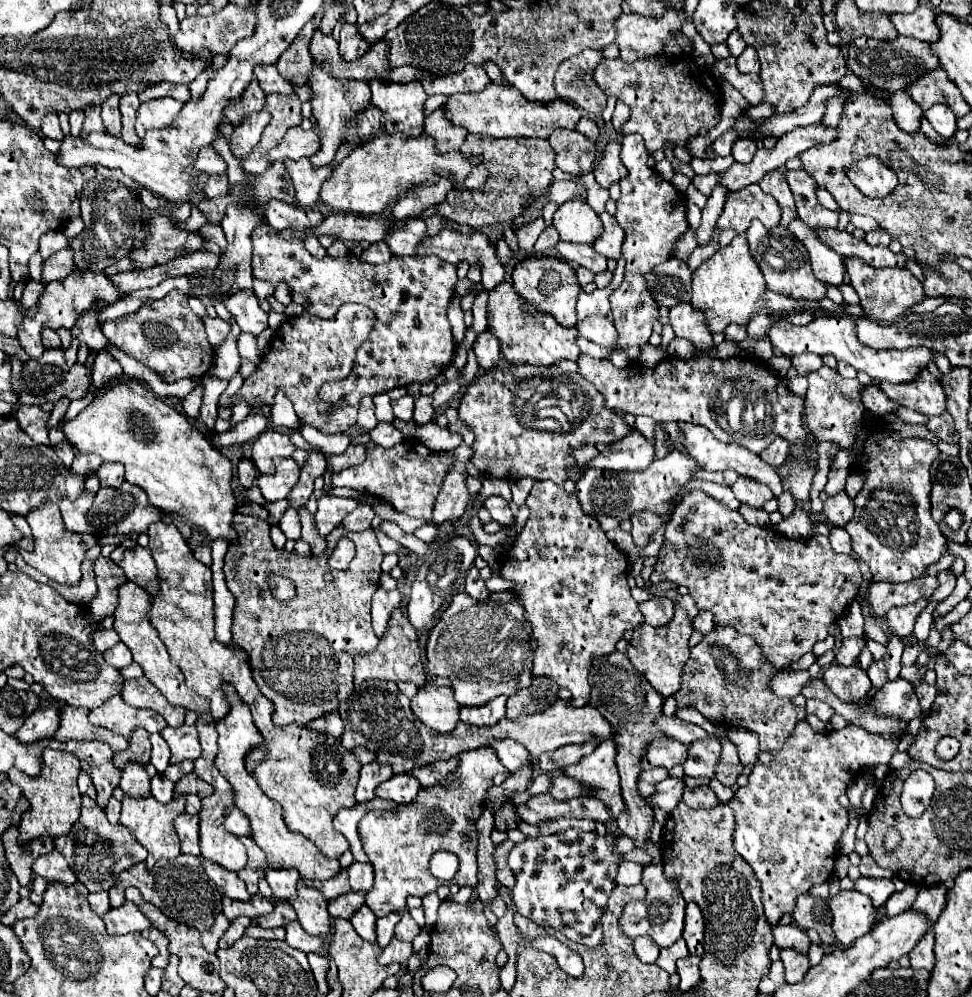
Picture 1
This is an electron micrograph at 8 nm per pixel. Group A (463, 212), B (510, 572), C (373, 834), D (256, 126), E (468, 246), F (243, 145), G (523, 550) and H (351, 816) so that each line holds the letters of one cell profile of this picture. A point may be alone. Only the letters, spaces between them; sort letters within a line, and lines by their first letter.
A
B G
C
D F
E
H

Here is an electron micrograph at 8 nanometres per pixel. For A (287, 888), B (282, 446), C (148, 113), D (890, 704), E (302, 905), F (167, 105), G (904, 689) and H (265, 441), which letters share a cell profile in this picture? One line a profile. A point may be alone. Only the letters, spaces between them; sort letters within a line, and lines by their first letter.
A
B H
C F
D G
E

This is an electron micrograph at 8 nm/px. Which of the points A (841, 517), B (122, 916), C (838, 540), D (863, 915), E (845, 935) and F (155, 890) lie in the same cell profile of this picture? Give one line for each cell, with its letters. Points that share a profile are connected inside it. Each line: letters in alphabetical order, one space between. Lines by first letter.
A
B
C
D E
F

